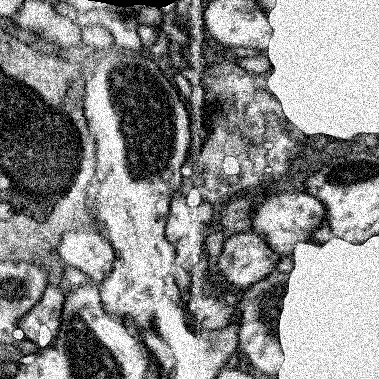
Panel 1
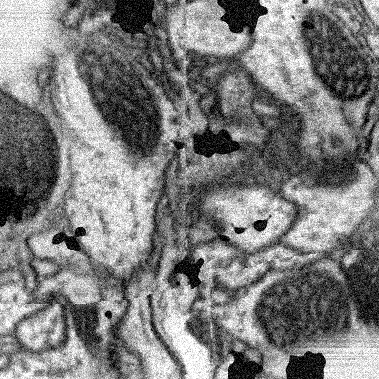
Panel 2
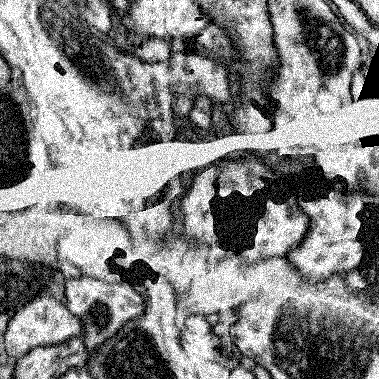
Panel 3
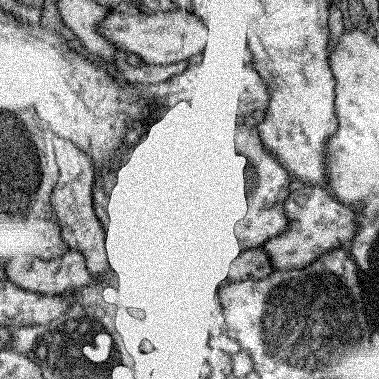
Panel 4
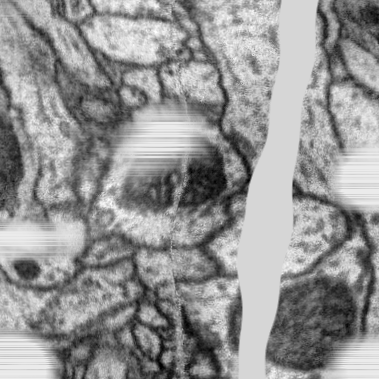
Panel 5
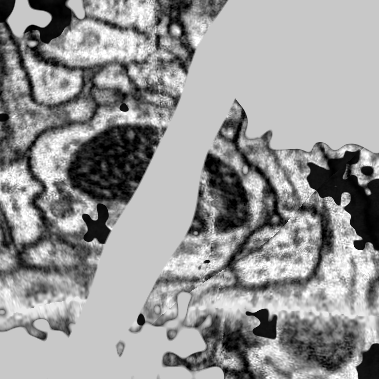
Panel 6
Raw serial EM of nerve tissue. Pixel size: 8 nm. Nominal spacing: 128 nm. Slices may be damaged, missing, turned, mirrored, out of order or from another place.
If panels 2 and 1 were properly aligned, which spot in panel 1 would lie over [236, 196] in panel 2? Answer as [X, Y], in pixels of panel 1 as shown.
[248, 195]

